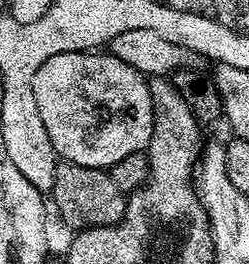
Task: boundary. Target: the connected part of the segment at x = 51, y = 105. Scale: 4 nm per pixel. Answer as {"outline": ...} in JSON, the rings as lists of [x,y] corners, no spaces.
{"outline":[[[109,51],[52,55],[34,73],[29,92],[36,95],[44,131],[63,162],[106,171],[150,144],[154,122],[150,82]]]}

